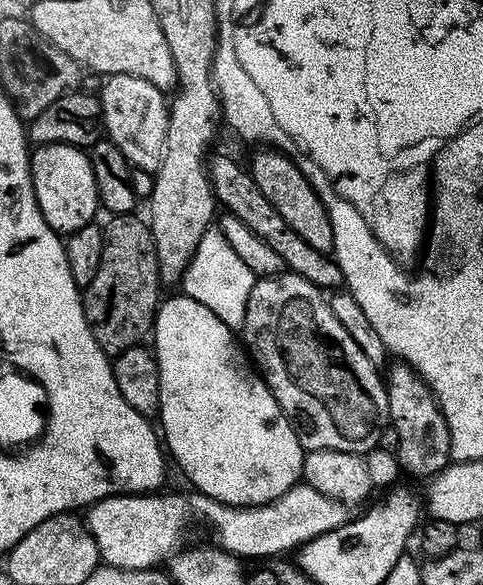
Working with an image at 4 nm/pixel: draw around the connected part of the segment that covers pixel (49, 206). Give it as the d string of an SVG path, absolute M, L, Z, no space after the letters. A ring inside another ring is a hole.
M40 144L31 152L31 181L33 182L33 194L37 198L37 206L49 222L54 232L70 234L81 230L81 226L92 223L96 219L95 211L100 211L99 195L97 194L97 182L93 178L93 166L91 157L78 144Z

